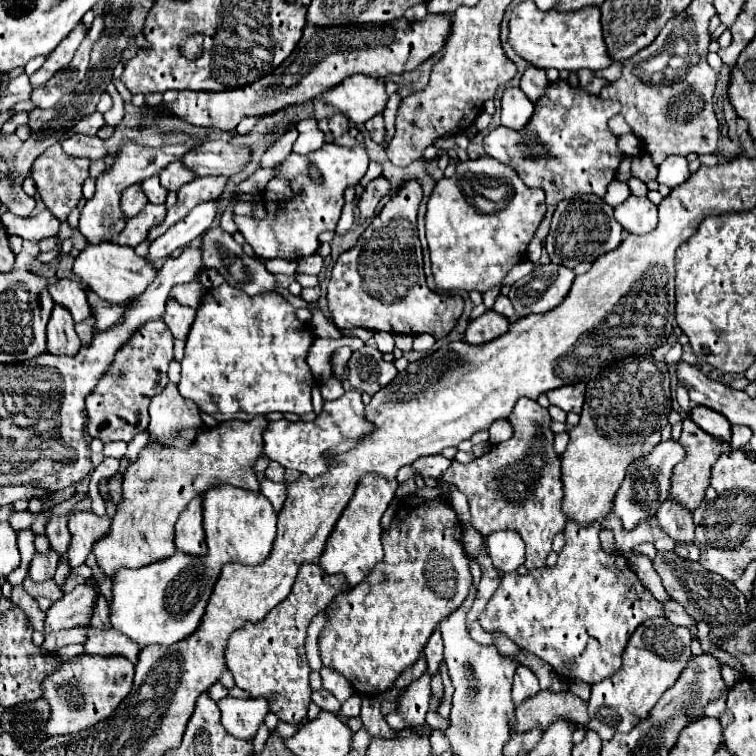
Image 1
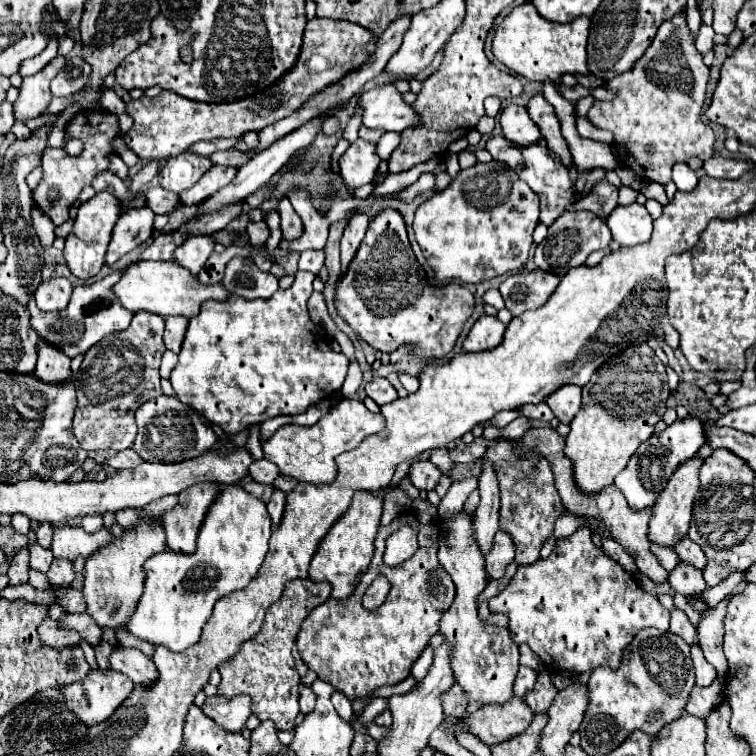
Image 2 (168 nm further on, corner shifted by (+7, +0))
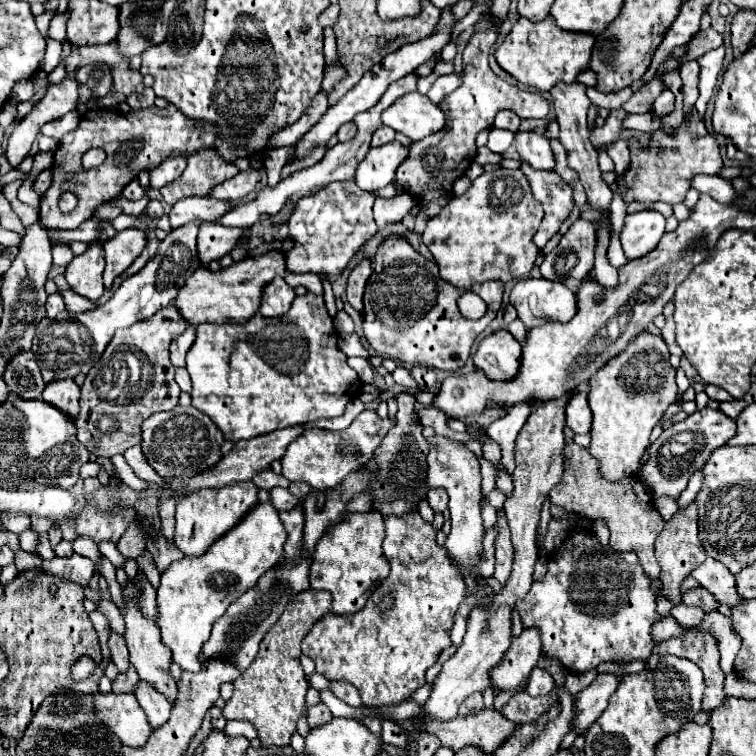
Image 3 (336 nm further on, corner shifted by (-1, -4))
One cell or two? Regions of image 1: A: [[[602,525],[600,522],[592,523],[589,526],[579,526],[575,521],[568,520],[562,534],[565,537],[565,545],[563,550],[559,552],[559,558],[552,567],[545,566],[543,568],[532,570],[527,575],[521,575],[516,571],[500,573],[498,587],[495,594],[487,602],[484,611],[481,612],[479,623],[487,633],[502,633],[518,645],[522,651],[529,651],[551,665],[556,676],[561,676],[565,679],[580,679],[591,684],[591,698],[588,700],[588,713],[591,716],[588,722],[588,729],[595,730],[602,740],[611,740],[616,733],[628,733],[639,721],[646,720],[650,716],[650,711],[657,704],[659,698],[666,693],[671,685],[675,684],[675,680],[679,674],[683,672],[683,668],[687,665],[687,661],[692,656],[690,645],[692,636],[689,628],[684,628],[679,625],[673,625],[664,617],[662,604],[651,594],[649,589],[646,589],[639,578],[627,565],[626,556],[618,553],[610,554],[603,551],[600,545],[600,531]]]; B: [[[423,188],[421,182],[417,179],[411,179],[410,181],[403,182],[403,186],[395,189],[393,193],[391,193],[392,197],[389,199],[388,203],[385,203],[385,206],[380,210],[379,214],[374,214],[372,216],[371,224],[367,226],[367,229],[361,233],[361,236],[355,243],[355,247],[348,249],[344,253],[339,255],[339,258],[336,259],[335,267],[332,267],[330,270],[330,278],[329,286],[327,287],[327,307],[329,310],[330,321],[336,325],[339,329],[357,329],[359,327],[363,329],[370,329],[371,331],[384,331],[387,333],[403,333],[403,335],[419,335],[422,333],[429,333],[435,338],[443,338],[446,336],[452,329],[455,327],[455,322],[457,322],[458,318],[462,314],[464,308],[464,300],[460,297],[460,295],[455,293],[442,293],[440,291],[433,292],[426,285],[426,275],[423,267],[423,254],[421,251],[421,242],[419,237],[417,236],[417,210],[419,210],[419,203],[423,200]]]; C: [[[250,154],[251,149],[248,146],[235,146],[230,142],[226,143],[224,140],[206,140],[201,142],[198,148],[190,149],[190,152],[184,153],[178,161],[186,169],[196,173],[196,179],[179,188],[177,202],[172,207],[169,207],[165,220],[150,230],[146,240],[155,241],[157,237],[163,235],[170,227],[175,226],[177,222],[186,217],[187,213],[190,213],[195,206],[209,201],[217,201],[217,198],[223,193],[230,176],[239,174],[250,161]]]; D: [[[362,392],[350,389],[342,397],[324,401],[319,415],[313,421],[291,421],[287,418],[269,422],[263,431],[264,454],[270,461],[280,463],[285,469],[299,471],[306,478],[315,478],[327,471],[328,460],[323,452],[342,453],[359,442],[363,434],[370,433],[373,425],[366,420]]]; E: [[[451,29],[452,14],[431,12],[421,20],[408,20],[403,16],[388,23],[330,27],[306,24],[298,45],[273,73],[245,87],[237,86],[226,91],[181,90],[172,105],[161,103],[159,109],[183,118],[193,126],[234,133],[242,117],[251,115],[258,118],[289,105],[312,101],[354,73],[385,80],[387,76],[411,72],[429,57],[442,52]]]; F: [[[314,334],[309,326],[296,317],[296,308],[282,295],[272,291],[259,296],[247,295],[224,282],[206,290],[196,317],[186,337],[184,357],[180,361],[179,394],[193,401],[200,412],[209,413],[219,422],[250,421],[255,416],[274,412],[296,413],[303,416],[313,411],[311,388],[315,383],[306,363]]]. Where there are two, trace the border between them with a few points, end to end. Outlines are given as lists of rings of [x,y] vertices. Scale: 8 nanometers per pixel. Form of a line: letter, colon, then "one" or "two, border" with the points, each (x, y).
A: two, border (663, 616), (651, 617), (641, 623), (631, 633), (622, 650), (620, 667), (591, 685)
B: one
C: two, border (196, 177), (199, 175), (219, 174), (229, 177)
D: one
E: one
F: one

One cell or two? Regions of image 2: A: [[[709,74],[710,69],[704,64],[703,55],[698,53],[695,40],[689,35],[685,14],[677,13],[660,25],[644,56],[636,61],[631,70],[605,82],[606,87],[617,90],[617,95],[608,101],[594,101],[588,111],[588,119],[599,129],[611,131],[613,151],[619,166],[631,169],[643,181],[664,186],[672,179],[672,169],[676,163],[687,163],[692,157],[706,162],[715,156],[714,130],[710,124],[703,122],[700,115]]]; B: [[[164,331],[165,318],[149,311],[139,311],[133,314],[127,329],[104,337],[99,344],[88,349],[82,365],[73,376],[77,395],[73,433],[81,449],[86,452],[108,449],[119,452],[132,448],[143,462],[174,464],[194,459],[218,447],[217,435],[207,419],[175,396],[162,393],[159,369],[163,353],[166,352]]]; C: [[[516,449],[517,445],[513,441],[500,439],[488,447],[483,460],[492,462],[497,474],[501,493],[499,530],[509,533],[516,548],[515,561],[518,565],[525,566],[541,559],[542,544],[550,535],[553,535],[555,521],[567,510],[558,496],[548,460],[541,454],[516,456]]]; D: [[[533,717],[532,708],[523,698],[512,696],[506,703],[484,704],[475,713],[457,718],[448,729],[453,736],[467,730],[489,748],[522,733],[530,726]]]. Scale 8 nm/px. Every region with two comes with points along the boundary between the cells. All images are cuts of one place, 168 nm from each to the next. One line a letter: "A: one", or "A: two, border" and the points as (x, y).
A: one
B: two, border (162, 394), (146, 400), (134, 412), (136, 434), (133, 438), (132, 447)
C: one
D: one

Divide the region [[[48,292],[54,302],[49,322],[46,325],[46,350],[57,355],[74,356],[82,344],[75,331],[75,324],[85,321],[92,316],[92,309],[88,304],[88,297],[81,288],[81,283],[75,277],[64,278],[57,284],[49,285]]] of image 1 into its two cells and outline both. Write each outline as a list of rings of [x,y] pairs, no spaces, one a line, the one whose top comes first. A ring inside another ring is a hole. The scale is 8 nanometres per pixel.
[[[75,277],[61,279],[55,285],[50,284],[48,292],[54,304],[61,304],[68,309],[75,320],[75,324],[92,316],[88,297],[83,292],[80,281]]]
[[[54,304],[46,325],[46,350],[57,355],[74,356],[82,344],[75,331],[73,316],[61,304]]]

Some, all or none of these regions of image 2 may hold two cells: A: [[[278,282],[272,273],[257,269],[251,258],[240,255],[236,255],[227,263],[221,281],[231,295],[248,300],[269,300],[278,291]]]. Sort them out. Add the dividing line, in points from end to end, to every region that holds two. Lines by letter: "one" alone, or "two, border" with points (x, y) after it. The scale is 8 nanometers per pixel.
A: one

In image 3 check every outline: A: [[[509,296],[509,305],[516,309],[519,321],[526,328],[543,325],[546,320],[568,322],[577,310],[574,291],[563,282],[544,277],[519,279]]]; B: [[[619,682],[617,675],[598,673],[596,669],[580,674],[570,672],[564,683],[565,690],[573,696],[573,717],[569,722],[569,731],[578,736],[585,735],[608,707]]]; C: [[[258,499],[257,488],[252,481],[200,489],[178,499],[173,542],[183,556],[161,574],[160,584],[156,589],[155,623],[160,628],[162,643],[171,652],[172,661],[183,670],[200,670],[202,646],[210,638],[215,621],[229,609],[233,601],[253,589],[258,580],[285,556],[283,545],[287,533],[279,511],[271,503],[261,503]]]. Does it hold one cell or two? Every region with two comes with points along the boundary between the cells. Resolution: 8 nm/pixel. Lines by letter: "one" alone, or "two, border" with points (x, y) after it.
A: one
B: two, border (598, 673), (584, 688), (573, 696)
C: two, border (259, 502), (228, 528), (202, 554), (183, 556)

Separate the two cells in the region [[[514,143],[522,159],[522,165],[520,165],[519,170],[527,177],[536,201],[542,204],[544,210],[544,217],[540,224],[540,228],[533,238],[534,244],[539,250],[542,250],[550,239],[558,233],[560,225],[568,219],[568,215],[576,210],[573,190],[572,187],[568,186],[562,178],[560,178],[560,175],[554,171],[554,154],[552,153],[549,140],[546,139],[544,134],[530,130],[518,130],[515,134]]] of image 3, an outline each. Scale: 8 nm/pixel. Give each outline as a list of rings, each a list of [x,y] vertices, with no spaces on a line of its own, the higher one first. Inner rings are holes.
[[[518,130],[514,143],[520,158],[534,169],[554,170],[555,159],[549,140],[544,134],[530,130]]]
[[[522,160],[521,173],[527,177],[536,201],[542,204],[544,217],[540,228],[533,238],[534,244],[542,250],[558,233],[560,225],[568,219],[574,210],[572,187],[568,186],[554,170],[534,169]]]

